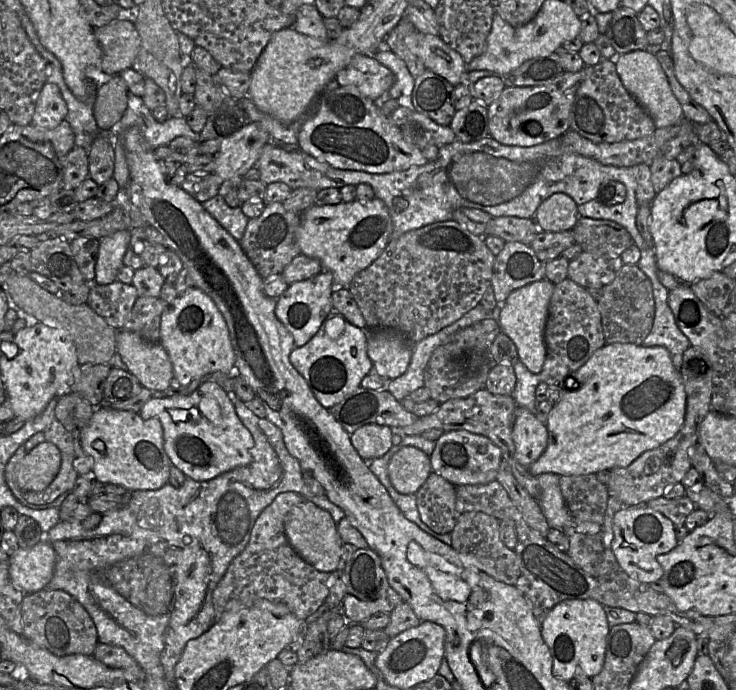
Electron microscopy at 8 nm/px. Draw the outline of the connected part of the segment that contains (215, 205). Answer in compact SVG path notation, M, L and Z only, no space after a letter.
M219 194L202 205L235 240L242 239L249 218L244 215L240 207L229 207Z

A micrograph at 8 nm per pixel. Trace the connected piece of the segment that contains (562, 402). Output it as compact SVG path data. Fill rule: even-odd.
M632 343L605 344L596 350L589 360L570 376L577 381L577 389L568 391L560 389L560 398L553 406L545 424L548 432L547 447L543 454L527 468L528 472L533 476L538 476L543 473L552 473L558 476L587 475L596 474L602 470L625 468L645 451L657 448L673 438L683 426L686 412L685 388L679 371L672 363L669 351L664 347L645 347Z

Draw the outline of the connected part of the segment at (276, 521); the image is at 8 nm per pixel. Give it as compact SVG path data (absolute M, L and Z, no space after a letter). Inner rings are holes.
M296 492L280 493L257 517L247 546L231 561L224 576L213 590L212 602L215 622L227 611L237 611L251 607L256 601L261 599L284 603L300 620L306 620L309 615L313 614L324 603L330 591L331 572L321 572L300 557L289 544L284 530L284 521L287 513L304 500L306 499Z

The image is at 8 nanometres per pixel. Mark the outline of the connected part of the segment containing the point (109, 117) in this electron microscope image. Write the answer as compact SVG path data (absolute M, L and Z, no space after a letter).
M117 74L98 88L94 104L94 117L100 131L108 130L123 117L128 106L129 90Z

